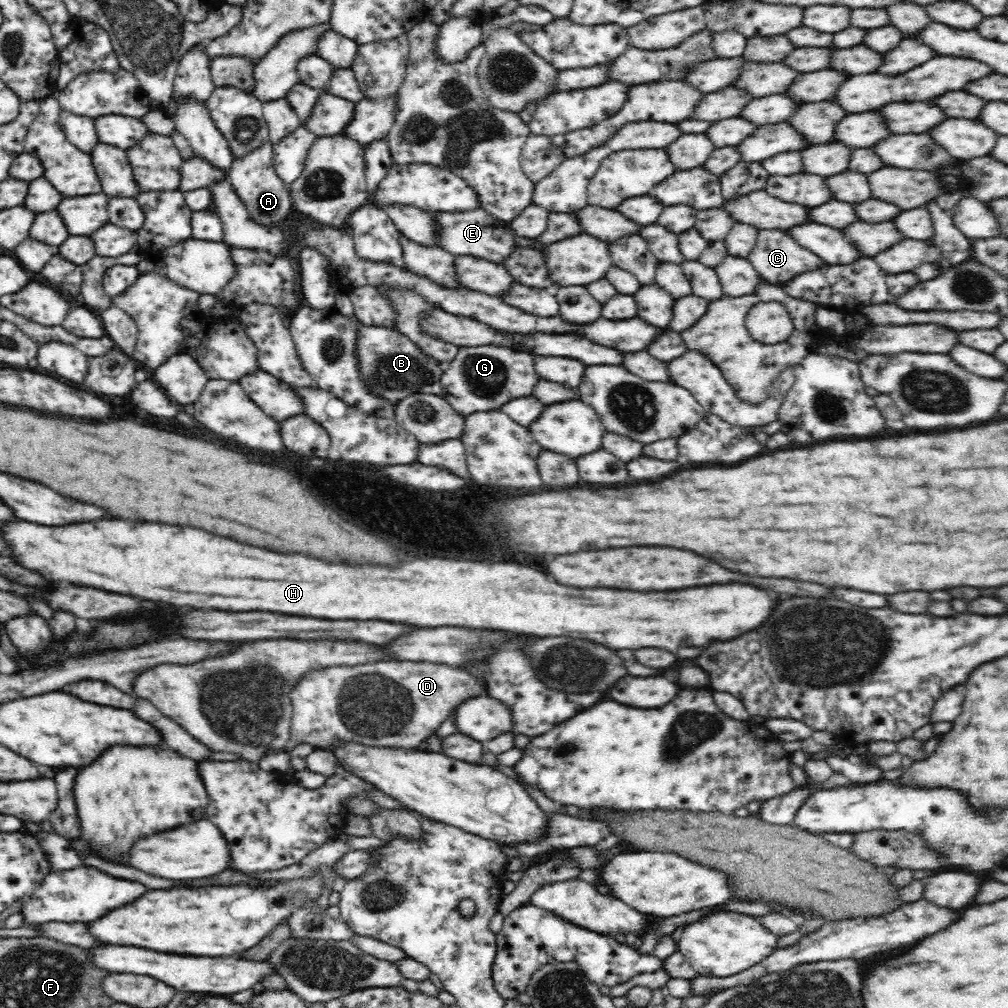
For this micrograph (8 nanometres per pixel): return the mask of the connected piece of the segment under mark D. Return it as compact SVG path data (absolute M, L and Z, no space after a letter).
M388 661L306 672L290 691L293 716L287 748L298 743L332 750L344 741L413 749L430 737L462 701L486 695L485 684L462 667Z

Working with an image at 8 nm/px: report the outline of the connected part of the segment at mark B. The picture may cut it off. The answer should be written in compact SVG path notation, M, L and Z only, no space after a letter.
M358 326L356 355L360 377L376 395L394 403L412 394L442 394L441 378L449 363L440 363L422 353L422 349L396 328Z

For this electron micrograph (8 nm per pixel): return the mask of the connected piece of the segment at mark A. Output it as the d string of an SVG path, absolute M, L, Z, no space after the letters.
M263 142L256 150L235 158L227 174L227 182L234 187L236 195L244 202L250 217L262 225L276 225L294 211L293 199L282 179L276 175L272 160L273 144Z

